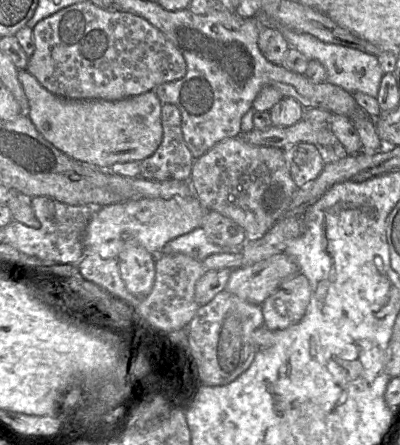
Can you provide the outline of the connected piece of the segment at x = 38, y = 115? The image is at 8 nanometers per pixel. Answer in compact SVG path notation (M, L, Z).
M18 71L29 103L28 117L43 137L70 158L109 170L115 163L141 162L162 142L162 103L155 91L121 100L68 99L57 96L30 74Z

